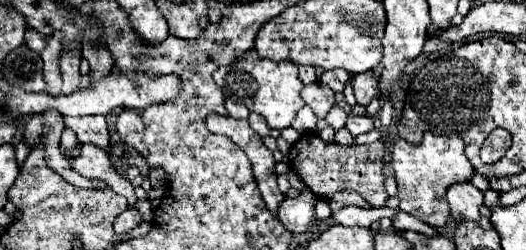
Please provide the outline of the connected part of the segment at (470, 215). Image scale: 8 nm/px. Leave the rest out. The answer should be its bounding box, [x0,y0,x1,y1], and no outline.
[447,183,483,221]

